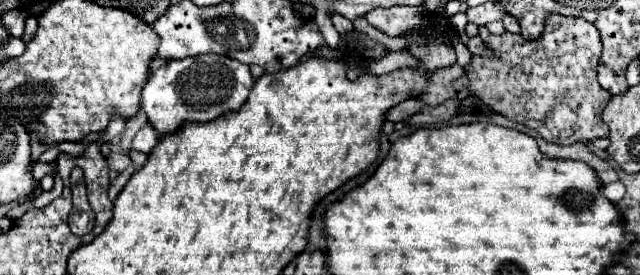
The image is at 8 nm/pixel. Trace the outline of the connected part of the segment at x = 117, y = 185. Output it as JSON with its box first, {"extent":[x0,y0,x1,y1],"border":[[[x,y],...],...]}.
{"extent":[108,163,136,201],"border":[[[130,163],[130,165],[128,165],[128,169],[126,169],[126,171],[122,171],[122,173],[120,173],[120,175],[118,175],[118,177],[111,182],[108,189],[108,197],[111,201],[116,199],[118,193],[122,191],[123,187],[130,179],[130,175],[132,175],[134,171],[136,171],[136,167]]]}

